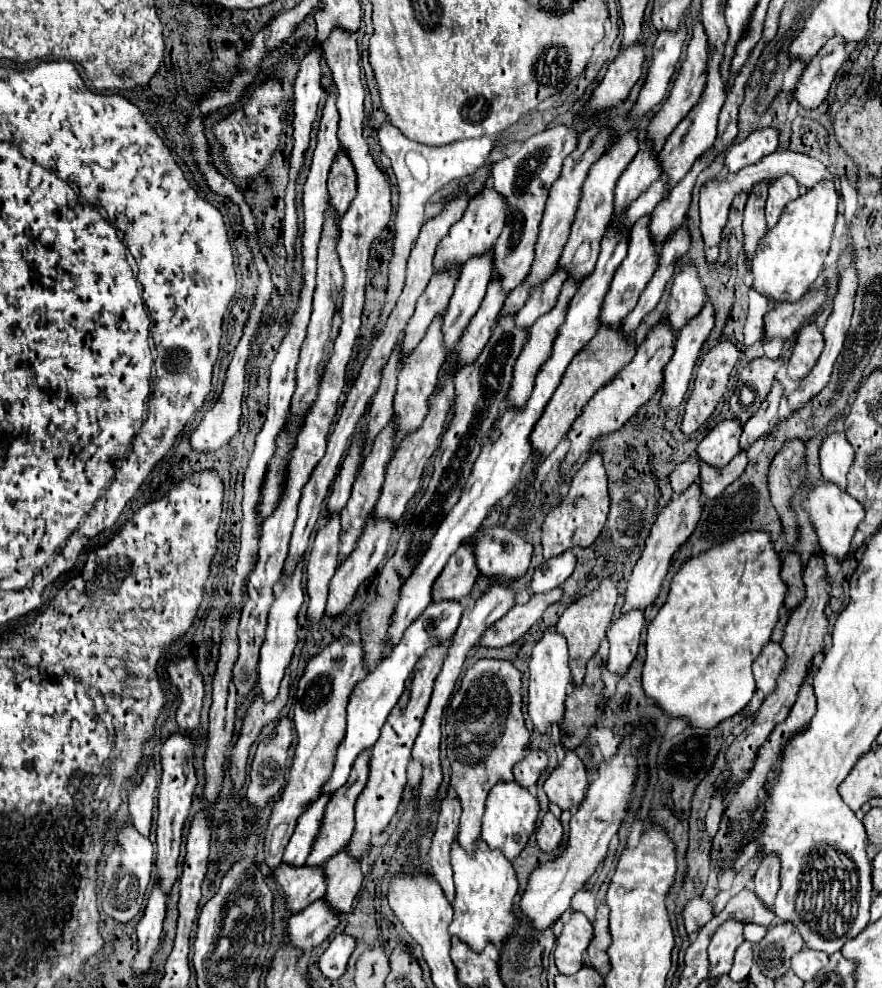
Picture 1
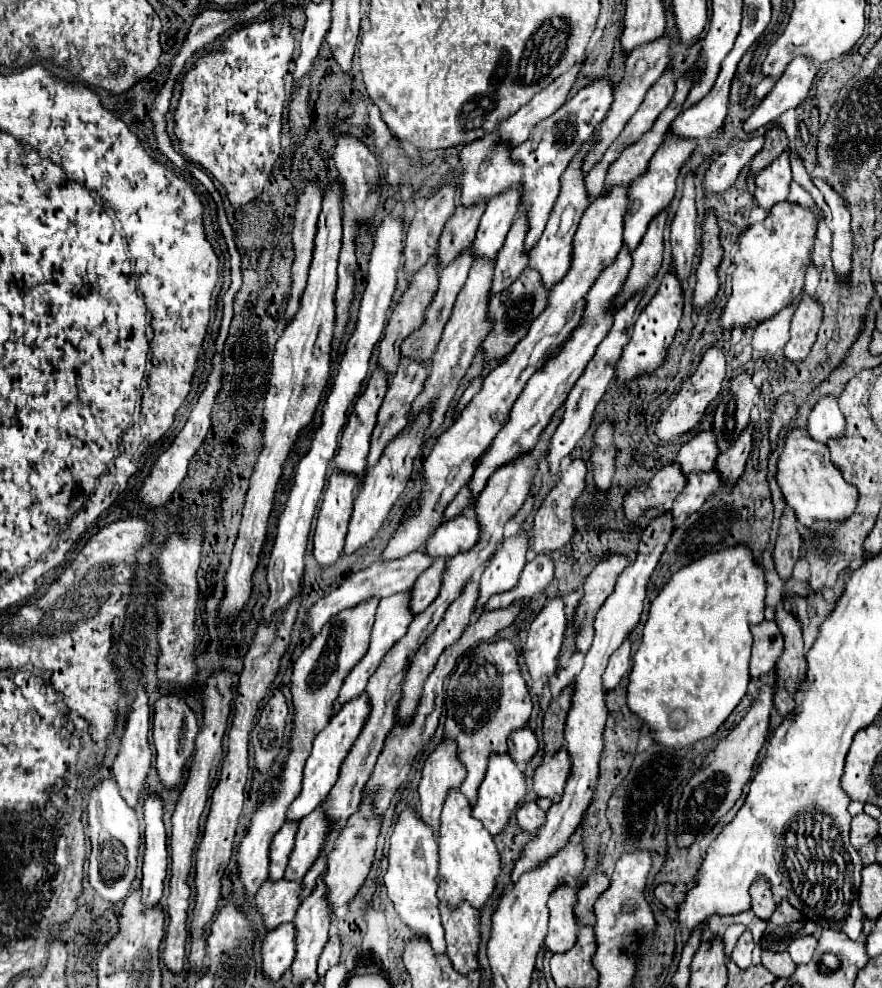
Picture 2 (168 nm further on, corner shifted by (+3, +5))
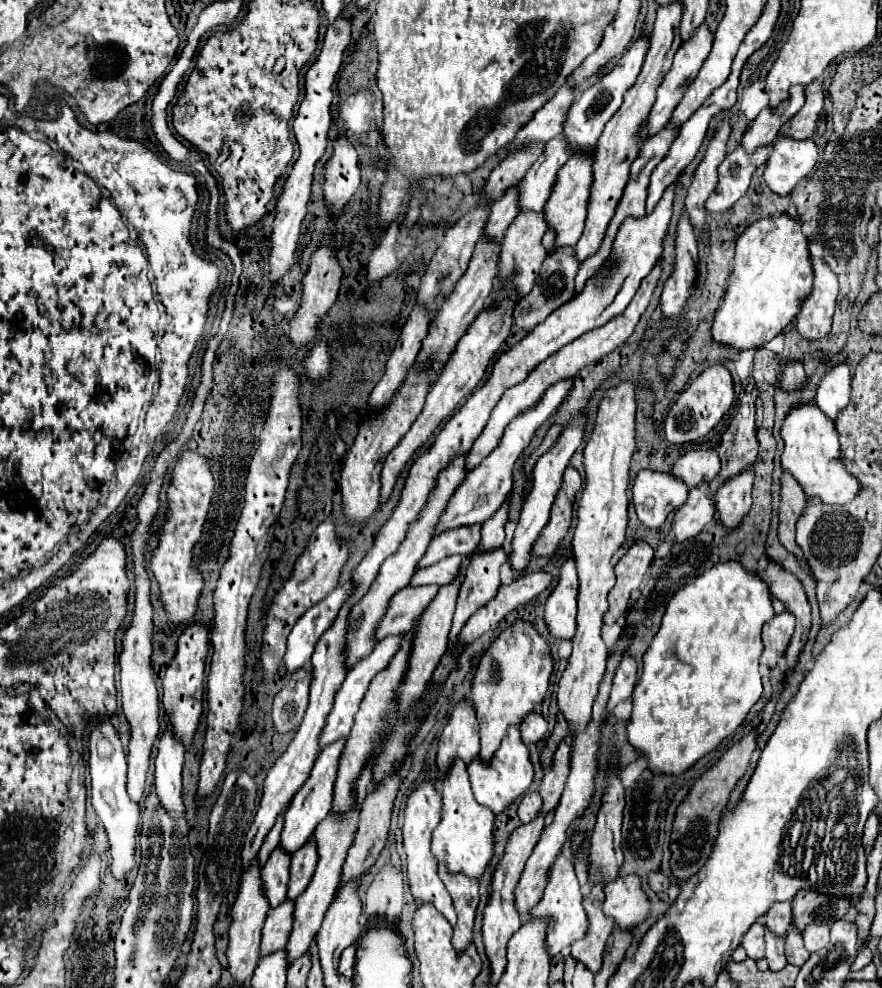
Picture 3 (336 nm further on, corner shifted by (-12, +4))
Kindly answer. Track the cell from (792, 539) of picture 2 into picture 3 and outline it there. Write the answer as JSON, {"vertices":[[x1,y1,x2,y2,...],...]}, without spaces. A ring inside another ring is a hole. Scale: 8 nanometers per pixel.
{"vertices":[[784,471,784,475,782,475,782,505,780,505,778,537,780,537,780,543,788,549,788,553,798,551,798,543,794,539,794,529,796,529,796,521,804,513,806,501,808,499,804,497,804,491,800,489,800,483]]}

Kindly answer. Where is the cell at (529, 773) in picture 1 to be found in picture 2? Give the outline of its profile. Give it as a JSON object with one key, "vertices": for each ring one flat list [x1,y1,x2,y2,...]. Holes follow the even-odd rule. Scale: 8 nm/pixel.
{"vertices":[[529,726,519,728,519,732,513,732,513,736,509,736,509,754,517,764,521,766,527,764,535,752,537,752,537,738]]}

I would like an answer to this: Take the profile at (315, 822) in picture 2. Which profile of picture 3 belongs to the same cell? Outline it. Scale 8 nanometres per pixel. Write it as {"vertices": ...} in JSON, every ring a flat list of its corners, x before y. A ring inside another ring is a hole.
{"vertices":[[312,835,296,853,292,853,292,865,290,865,290,885,288,885,288,897,296,899,312,879,318,863,318,849,316,849,316,837]]}

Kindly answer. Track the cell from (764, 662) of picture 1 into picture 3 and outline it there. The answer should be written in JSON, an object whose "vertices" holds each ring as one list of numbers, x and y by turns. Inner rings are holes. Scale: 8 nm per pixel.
{"vertices":[[784,611,776,615,772,621,768,621,762,627,762,641,764,641,764,653,760,657,760,663,768,669,774,669,778,661,784,657,790,639,794,633,794,617,792,613]]}

